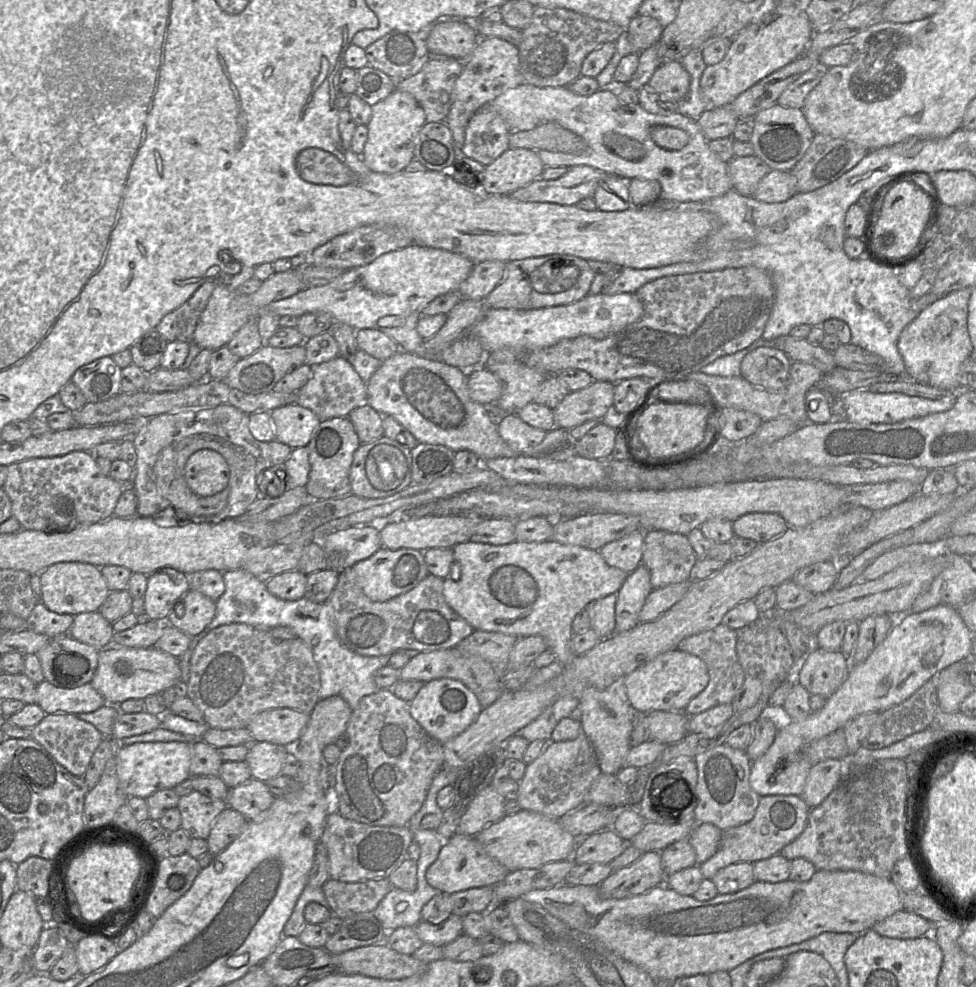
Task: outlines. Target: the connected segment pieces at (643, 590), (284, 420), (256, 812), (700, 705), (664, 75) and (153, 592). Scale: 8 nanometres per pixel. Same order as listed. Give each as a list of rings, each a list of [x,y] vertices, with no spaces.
[[[640,564],[615,594],[615,632],[625,632],[639,624],[639,613],[651,591],[649,570]]]
[[[296,403],[270,412],[275,439],[290,448],[307,447],[321,420],[310,409]]]
[[[251,778],[247,782],[229,789],[226,804],[247,820],[252,820],[263,816],[274,799],[274,795],[265,782]]]
[[[719,624],[711,630],[689,636],[678,644],[679,650],[700,658],[705,663],[709,674],[709,682],[705,689],[691,699],[685,707],[686,715],[696,715],[714,706],[733,701],[746,676],[737,656],[737,639],[738,632],[736,630]]]
[[[666,61],[654,71],[648,86],[665,99],[681,100],[689,91],[690,75],[681,61]]]
[[[162,568],[149,574],[143,597],[145,612],[152,621],[166,622],[176,601],[189,589],[189,576],[176,569]]]

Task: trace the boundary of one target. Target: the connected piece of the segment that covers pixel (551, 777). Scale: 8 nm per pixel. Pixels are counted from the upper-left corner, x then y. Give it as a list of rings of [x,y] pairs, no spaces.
[[[583,733],[570,741],[550,741],[540,756],[527,765],[523,778],[518,782],[516,801],[522,810],[559,819],[586,802],[586,795],[600,774],[594,748]]]

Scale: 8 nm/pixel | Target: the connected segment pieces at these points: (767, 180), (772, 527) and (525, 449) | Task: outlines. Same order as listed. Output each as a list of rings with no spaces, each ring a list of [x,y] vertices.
[[[770,170],[759,182],[753,197],[767,203],[779,203],[798,193],[797,179],[791,171]]]
[[[748,513],[732,522],[736,537],[764,543],[785,533],[789,527],[785,519],[775,513]]]
[[[508,414],[497,421],[501,438],[520,455],[528,454],[531,449],[539,445],[547,432],[530,426],[516,414]]]

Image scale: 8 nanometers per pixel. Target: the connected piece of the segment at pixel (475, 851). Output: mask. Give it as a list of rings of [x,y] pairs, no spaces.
[[[456,833],[444,842],[437,859],[427,869],[426,881],[439,892],[452,894],[471,888],[494,886],[509,872],[485,852],[475,836]]]

